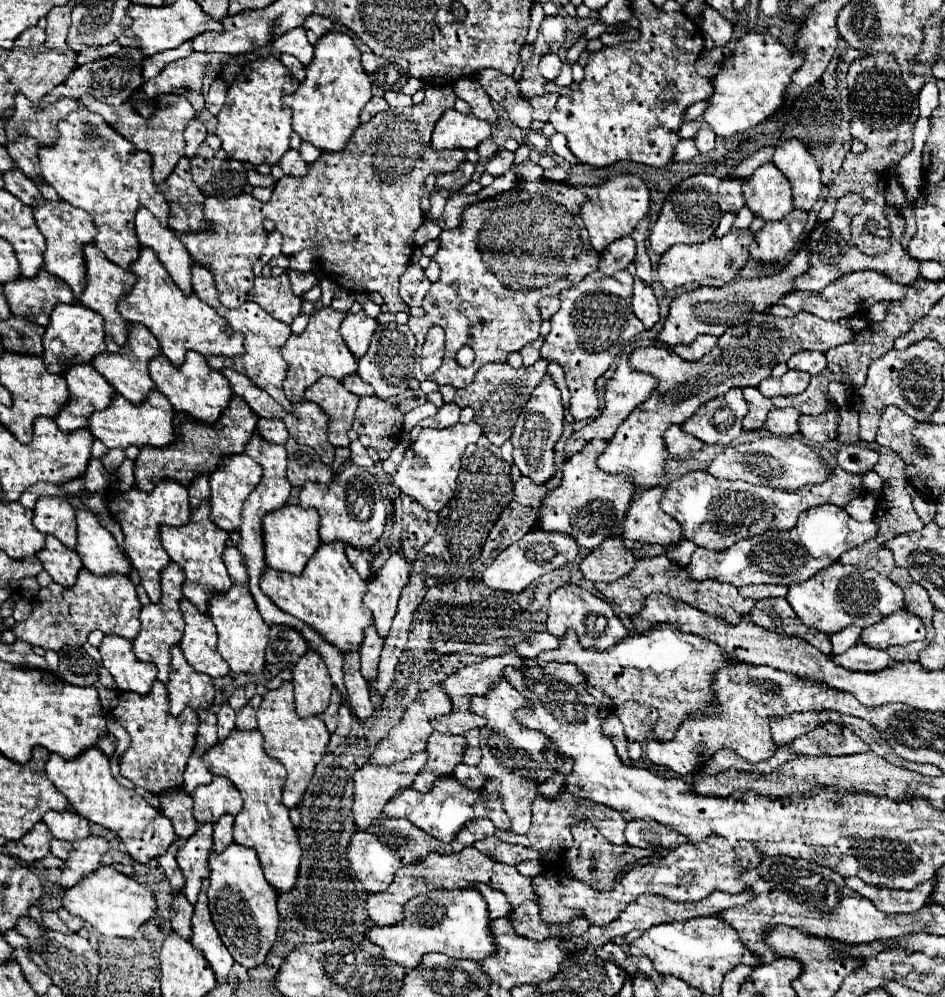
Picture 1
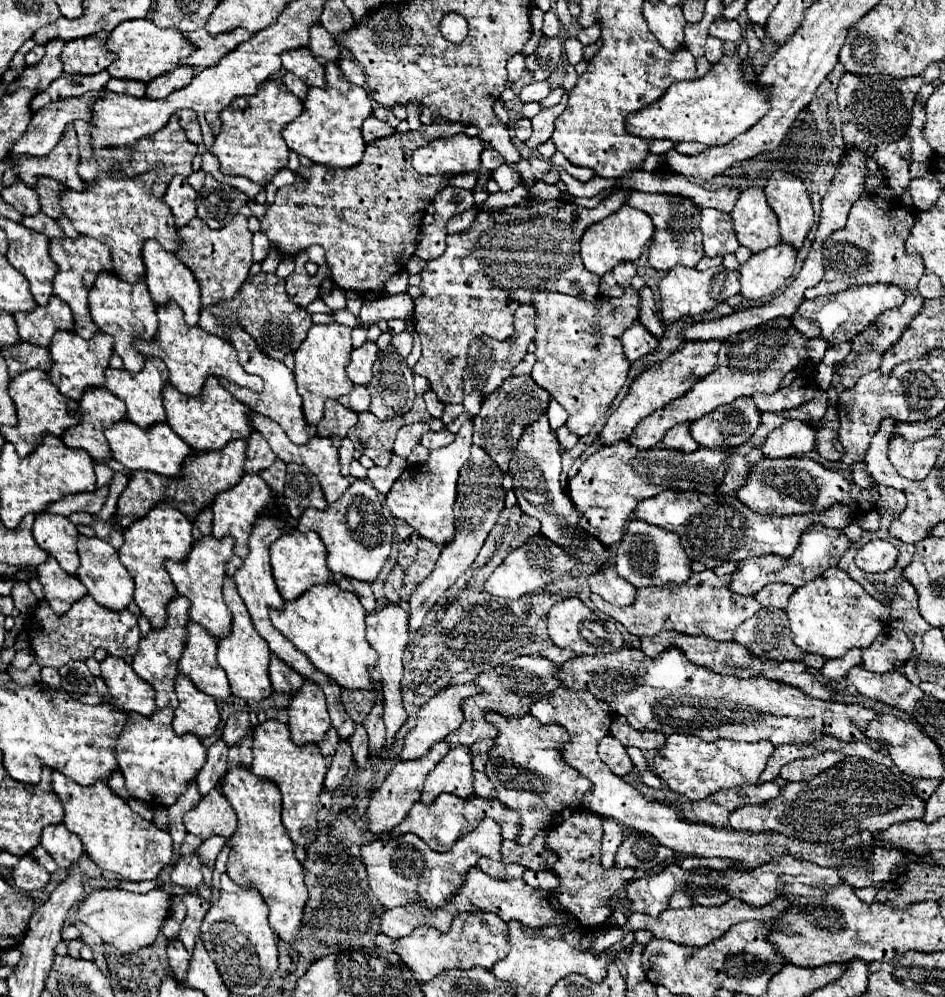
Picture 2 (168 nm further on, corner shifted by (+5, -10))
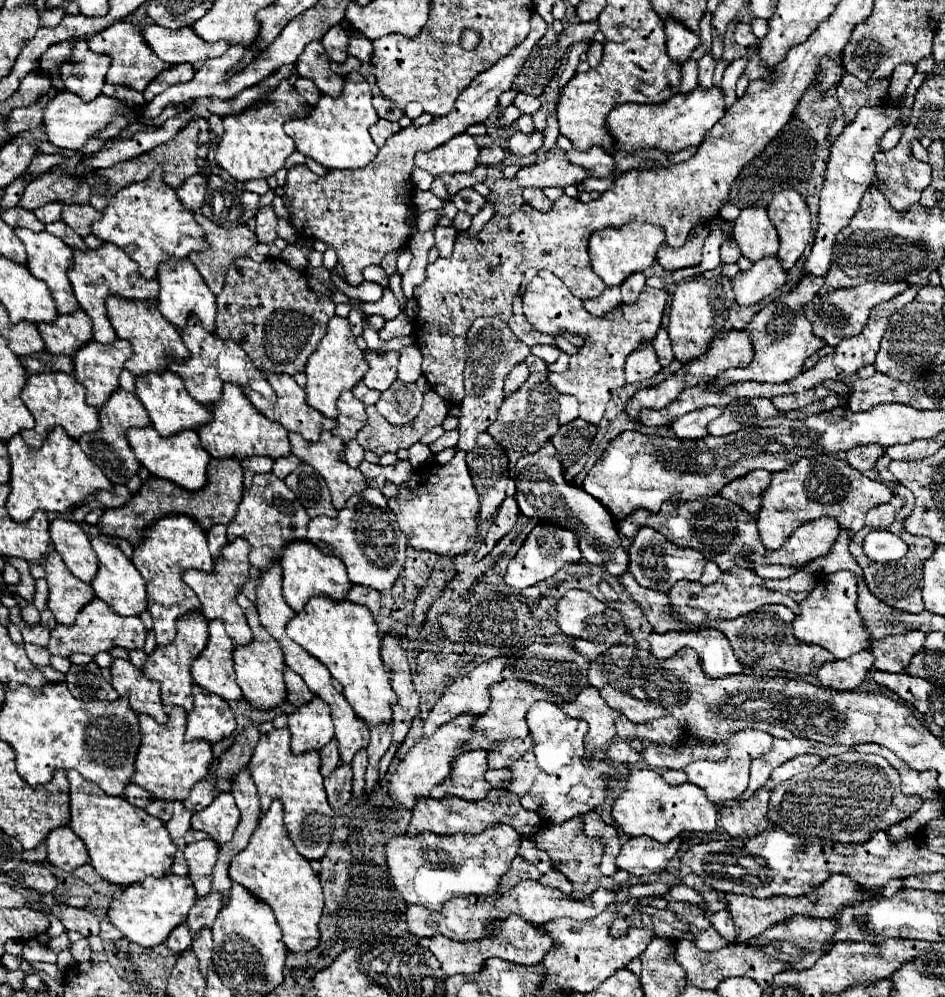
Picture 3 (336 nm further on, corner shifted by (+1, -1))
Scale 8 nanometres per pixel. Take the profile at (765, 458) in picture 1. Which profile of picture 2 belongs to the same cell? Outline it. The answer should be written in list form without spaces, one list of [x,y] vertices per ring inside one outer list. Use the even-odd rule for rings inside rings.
[[[789,457],[789,459],[763,459],[749,473],[749,479],[737,499],[745,503],[751,511],[759,515],[801,515],[801,513],[821,513],[831,509],[835,503],[845,503],[853,513],[865,513],[875,507],[879,499],[877,489],[863,489],[847,481],[841,473],[823,467],[821,463],[807,457]]]

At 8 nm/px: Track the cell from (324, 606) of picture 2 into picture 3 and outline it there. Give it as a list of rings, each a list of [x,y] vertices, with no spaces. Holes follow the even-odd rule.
[[[313,596],[305,608],[289,620],[285,630],[291,640],[329,668],[331,676],[343,686],[343,696],[367,726],[391,722],[389,706],[397,698],[379,656],[379,630],[369,608],[351,600],[333,602],[329,596]]]

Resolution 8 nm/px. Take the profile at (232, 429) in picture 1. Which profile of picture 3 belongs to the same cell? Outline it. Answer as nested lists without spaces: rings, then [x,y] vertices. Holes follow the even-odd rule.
[[[213,458],[207,466],[207,484],[201,490],[185,490],[177,486],[171,480],[163,480],[157,476],[149,476],[143,480],[141,488],[131,494],[129,502],[119,508],[109,508],[99,520],[101,532],[109,536],[127,538],[133,546],[137,546],[137,540],[141,538],[141,530],[153,522],[155,518],[161,518],[165,514],[187,514],[199,522],[199,526],[211,528],[215,524],[227,524],[233,520],[237,512],[237,504],[243,496],[243,468],[237,458]]]

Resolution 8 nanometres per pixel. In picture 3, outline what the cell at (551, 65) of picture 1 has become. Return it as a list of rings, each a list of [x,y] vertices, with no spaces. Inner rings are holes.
[[[519,92],[519,94],[515,96],[513,104],[519,106],[519,110],[521,110],[523,114],[533,114],[533,112],[537,112],[537,110],[541,108],[539,96],[533,96],[533,94],[527,94],[527,92]]]

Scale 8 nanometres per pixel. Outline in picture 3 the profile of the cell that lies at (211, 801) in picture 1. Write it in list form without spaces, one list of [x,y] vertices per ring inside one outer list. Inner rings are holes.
[[[229,792],[219,794],[205,810],[195,812],[191,828],[209,834],[217,842],[229,842],[239,824],[239,808]]]

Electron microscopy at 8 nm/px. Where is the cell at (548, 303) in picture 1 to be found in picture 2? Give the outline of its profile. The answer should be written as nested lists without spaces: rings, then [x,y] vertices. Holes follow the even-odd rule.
[[[521,303],[515,311],[515,333],[511,337],[511,341],[495,341],[491,337],[477,337],[473,339],[471,347],[469,347],[469,355],[467,355],[467,367],[465,367],[465,375],[463,375],[463,407],[465,407],[465,415],[469,417],[477,417],[481,403],[485,397],[489,397],[493,391],[497,391],[501,387],[501,383],[511,377],[513,367],[525,357],[527,353],[527,345],[533,341],[535,335],[535,325],[533,325],[533,307],[531,303]]]

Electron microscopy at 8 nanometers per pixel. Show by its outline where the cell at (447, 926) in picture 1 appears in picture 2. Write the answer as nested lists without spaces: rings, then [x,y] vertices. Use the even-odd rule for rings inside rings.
[[[487,911],[461,913],[457,915],[457,919],[453,919],[453,925],[447,935],[439,935],[439,931],[433,931],[433,927],[417,927],[413,935],[399,939],[397,947],[399,947],[397,953],[401,955],[403,963],[411,967],[417,979],[429,981],[453,967],[491,969],[497,961],[505,959],[509,953],[509,929],[507,929],[507,923],[493,913],[487,913]]]

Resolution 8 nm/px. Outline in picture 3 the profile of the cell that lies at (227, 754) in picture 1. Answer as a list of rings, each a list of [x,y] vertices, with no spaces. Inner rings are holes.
[[[273,800],[271,808],[259,818],[259,824],[247,848],[233,858],[229,866],[229,876],[271,906],[283,932],[285,946],[293,952],[303,952],[315,948],[319,942],[317,926],[323,910],[323,890],[317,874],[309,866],[309,860],[305,860],[287,838],[283,816],[285,814],[281,800]]]

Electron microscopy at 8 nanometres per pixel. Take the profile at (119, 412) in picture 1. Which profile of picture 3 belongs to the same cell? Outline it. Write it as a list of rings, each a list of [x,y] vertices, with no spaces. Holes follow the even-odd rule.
[[[145,426],[145,428],[129,428],[127,430],[127,440],[129,446],[133,448],[137,460],[153,474],[165,480],[171,480],[187,490],[199,490],[205,486],[207,482],[207,464],[211,460],[211,456],[207,456],[207,452],[203,450],[199,436],[195,430],[181,430],[175,436],[163,438],[157,434],[157,430],[153,426]]]

